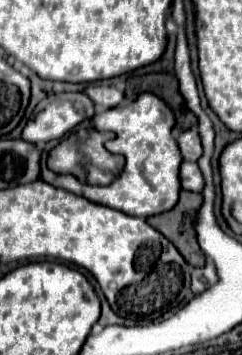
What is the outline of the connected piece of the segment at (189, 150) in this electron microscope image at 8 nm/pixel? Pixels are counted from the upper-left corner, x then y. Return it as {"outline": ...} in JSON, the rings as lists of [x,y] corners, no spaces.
{"outline":[[[185,130],[185,132],[181,132],[179,138],[177,138],[177,144],[179,144],[179,150],[181,150],[183,160],[195,162],[195,160],[203,154],[201,140],[199,140],[199,134],[197,134],[195,130]]]}

